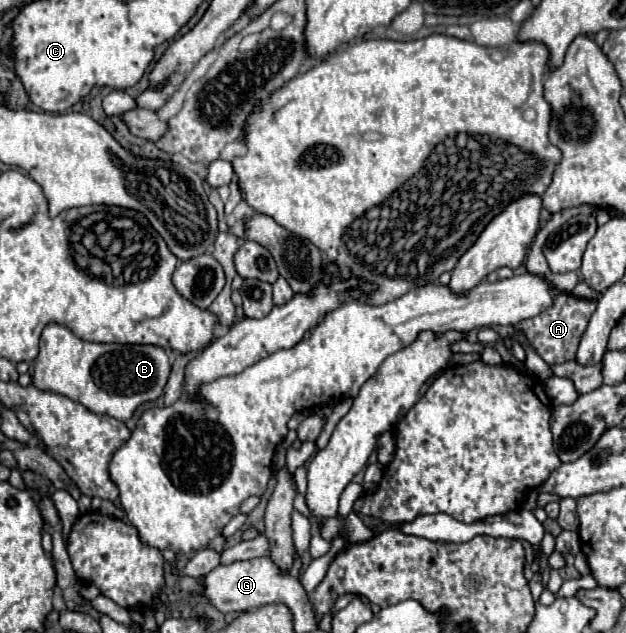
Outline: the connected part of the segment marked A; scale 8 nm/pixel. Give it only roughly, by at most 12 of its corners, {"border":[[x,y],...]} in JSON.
{"border":[[569,292],[515,324],[547,364],[575,360],[597,300]]}

